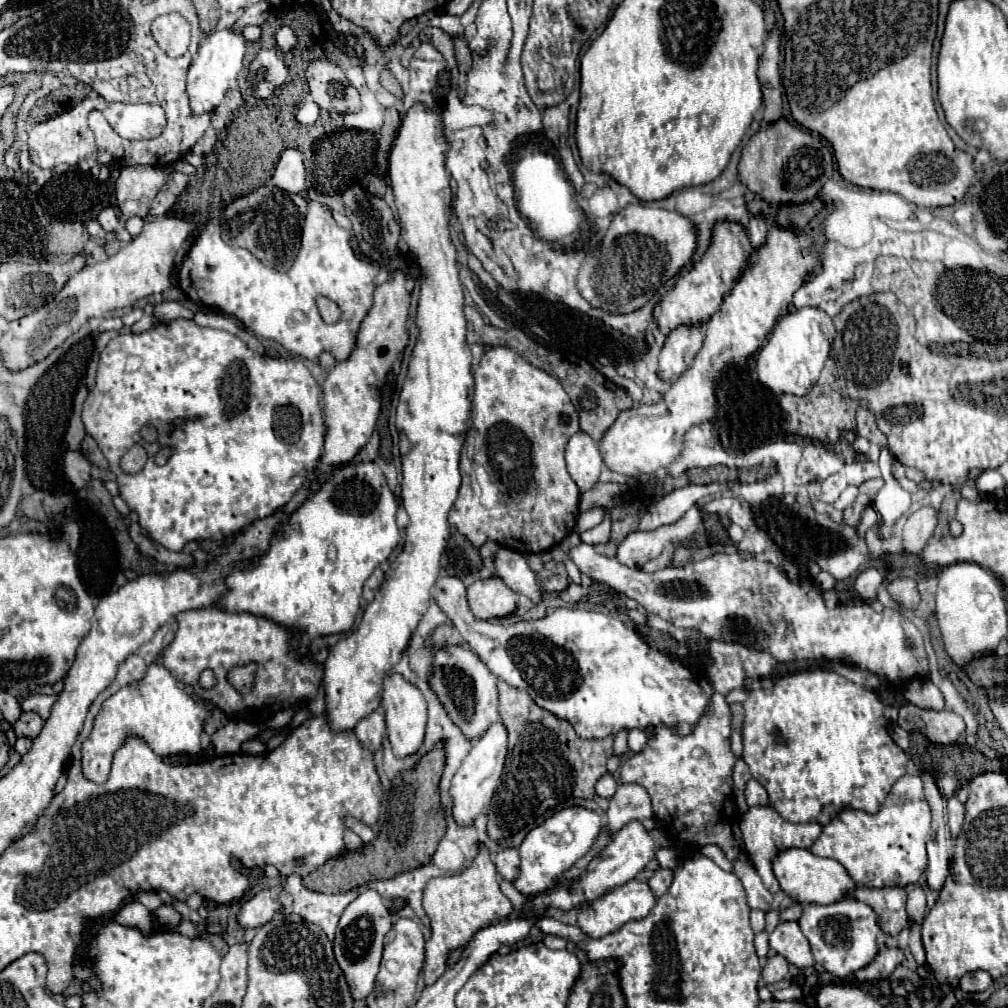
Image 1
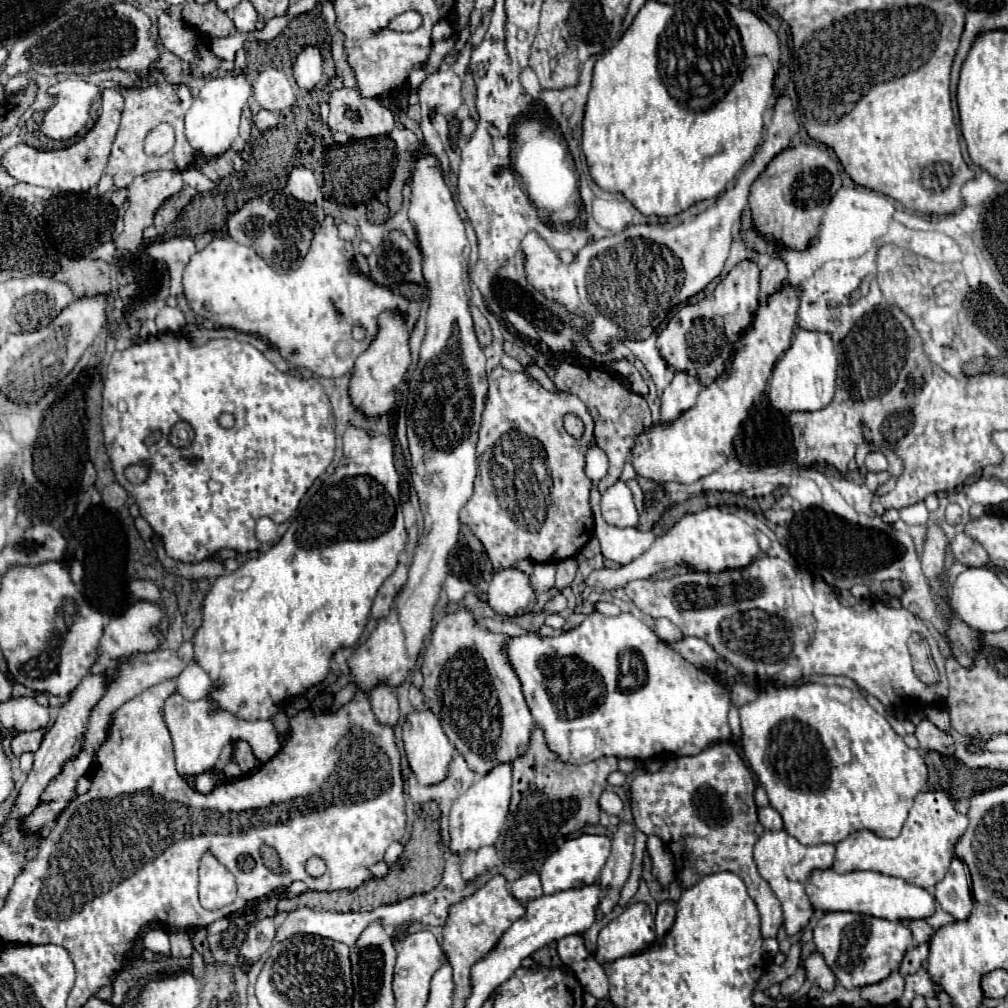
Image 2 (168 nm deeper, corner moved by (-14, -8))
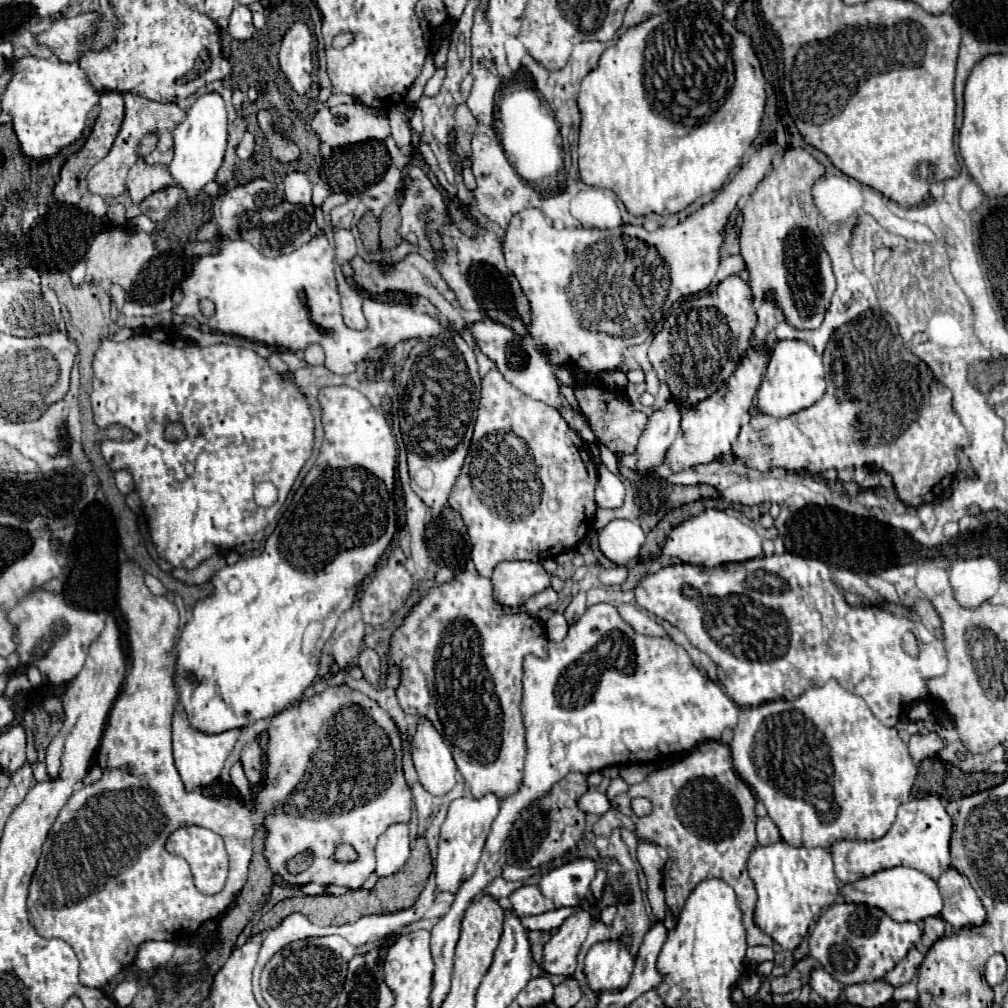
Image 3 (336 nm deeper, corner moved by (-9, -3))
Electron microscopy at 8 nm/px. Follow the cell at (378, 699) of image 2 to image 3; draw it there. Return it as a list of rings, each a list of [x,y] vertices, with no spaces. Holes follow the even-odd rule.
[[[365,647],[361,653],[359,653],[359,667],[365,675],[365,679],[373,685],[379,683],[379,677],[381,677],[381,669],[379,669],[379,655],[375,653],[375,649],[371,647]]]

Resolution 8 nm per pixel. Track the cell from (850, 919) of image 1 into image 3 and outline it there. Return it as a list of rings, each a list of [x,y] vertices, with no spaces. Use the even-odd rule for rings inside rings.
[[[837,903],[831,905],[815,923],[809,933],[809,955],[821,963],[821,967],[843,985],[871,983],[885,977],[909,949],[921,939],[921,927],[917,923],[897,923],[883,909],[861,903]]]

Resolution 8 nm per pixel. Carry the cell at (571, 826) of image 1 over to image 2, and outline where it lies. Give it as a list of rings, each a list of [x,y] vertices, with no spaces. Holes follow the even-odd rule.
[[[582,834],[578,838],[566,840],[542,864],[540,880],[544,886],[544,894],[562,892],[566,888],[578,888],[578,884],[590,884],[590,880],[598,880],[602,864],[610,856],[610,846],[612,846],[610,836],[596,836],[596,834]]]

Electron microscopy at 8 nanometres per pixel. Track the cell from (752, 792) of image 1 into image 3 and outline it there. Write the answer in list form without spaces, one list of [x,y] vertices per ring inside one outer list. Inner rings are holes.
[[[763,817],[757,821],[757,839],[759,839],[759,845],[777,843],[781,839],[779,829],[775,827],[775,823],[769,817]]]

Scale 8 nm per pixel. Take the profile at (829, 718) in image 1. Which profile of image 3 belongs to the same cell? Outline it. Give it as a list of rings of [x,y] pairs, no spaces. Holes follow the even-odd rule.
[[[831,679],[823,687],[813,687],[813,689],[805,691],[795,701],[777,699],[777,701],[761,703],[759,707],[745,707],[745,709],[741,709],[739,725],[735,727],[735,735],[733,735],[733,741],[731,741],[729,747],[731,747],[731,757],[733,757],[733,769],[755,791],[755,795],[763,801],[763,805],[767,807],[769,819],[777,825],[777,829],[781,833],[781,839],[785,843],[789,843],[791,847],[823,847],[823,849],[829,849],[837,841],[869,841],[869,839],[881,839],[889,831],[889,827],[893,825],[897,807],[901,803],[907,803],[909,801],[911,787],[913,787],[913,781],[915,781],[915,775],[917,775],[917,765],[909,759],[907,743],[903,743],[899,739],[897,729],[885,727],[881,721],[877,721],[877,717],[869,711],[867,703],[861,697],[845,691],[835,679]]]

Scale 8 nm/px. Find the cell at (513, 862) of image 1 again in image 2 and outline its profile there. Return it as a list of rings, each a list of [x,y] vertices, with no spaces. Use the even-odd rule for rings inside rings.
[[[524,874],[524,876],[520,876],[518,880],[514,880],[510,884],[510,892],[520,902],[526,902],[526,900],[542,896],[542,884],[540,884],[538,874]]]

